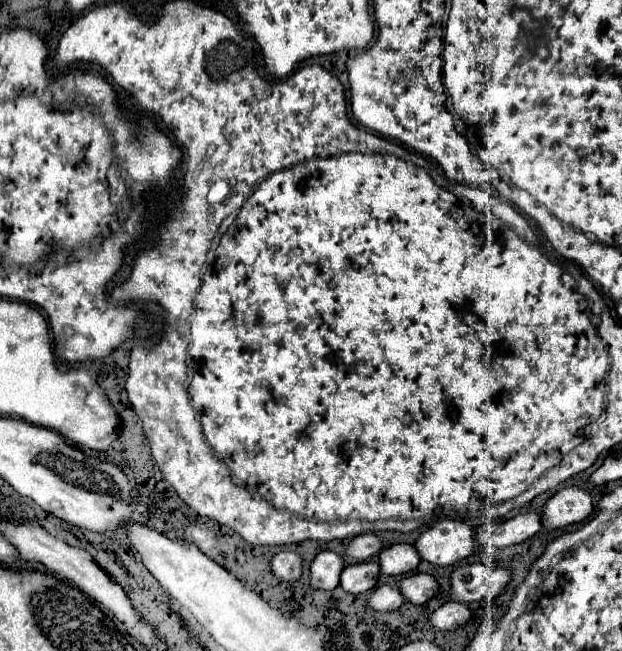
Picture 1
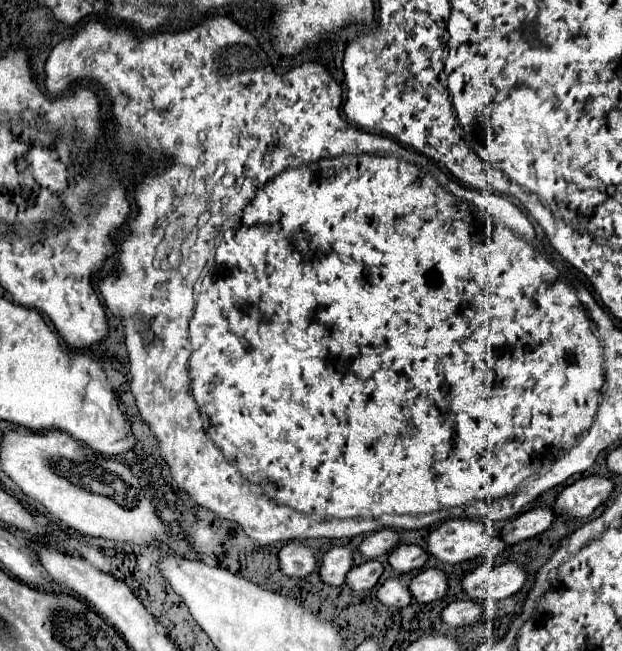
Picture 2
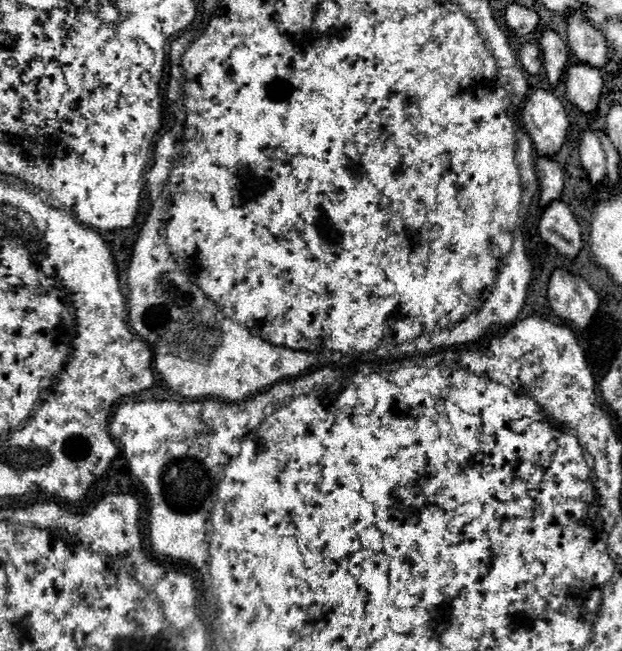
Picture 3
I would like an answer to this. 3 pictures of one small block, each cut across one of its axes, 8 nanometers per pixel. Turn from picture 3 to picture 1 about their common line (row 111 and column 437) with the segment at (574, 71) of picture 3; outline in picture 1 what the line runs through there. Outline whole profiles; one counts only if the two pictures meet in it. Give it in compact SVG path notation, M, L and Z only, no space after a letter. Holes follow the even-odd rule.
M412 574L402 578L400 592L412 604L426 604L440 592L440 584L430 574Z

